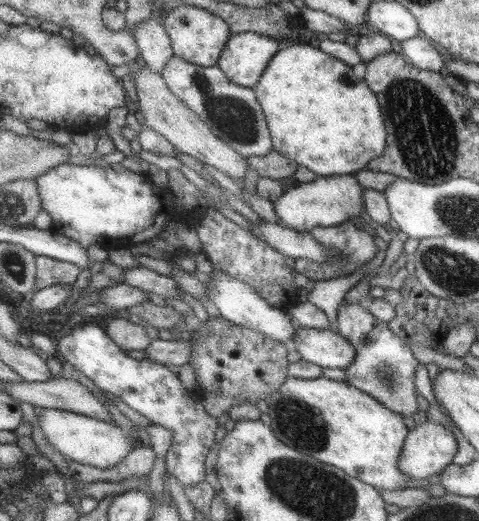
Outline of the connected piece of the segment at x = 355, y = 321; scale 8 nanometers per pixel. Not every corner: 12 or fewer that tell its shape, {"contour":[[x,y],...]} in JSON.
{"contour":[[341,302],[345,382],[403,417],[418,409],[409,346]]}

